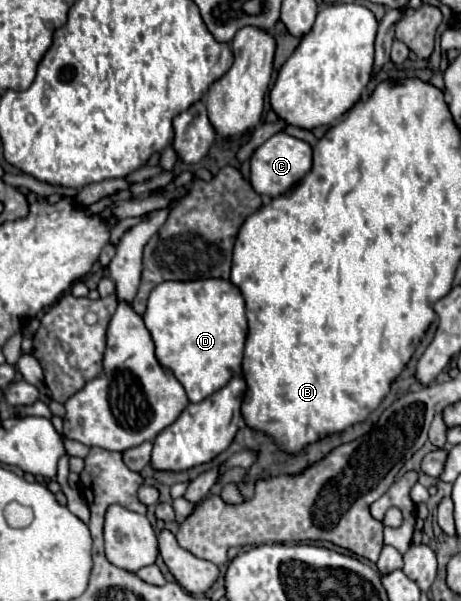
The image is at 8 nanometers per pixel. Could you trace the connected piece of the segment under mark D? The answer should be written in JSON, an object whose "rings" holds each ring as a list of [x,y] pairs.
{"rings":[[[165,281],[151,291],[143,321],[155,343],[155,357],[159,365],[175,375],[191,403],[211,397],[241,371],[247,317],[245,301],[231,281]]]}

